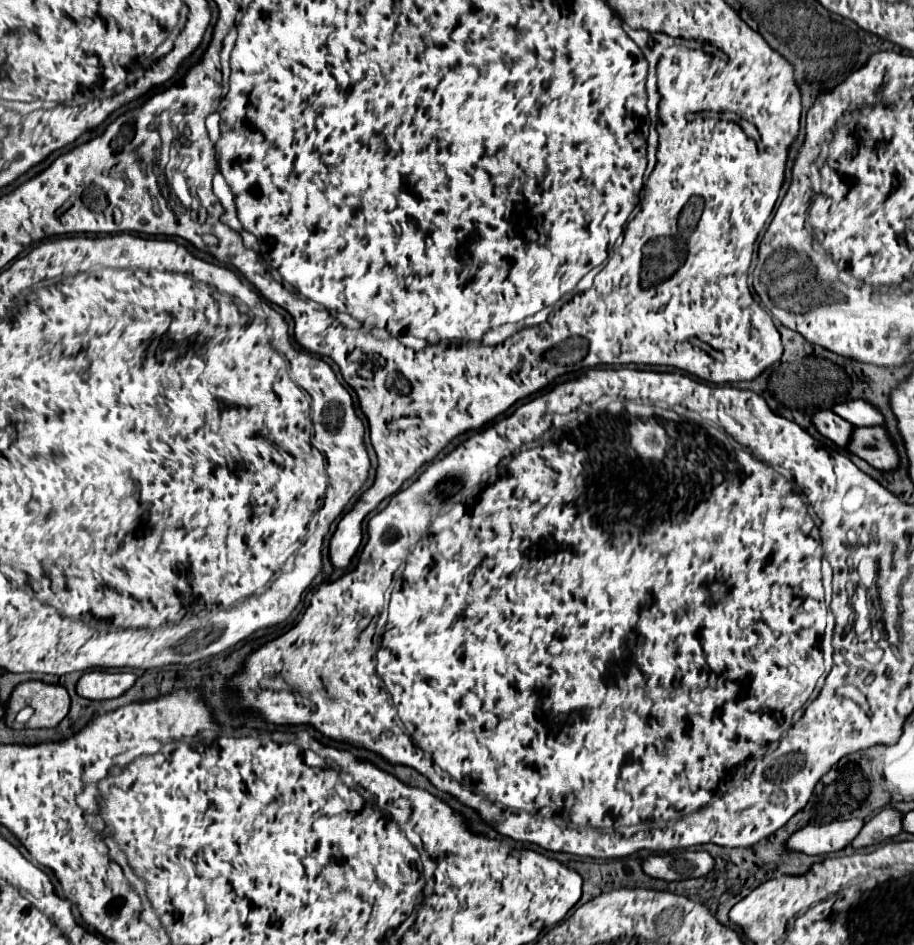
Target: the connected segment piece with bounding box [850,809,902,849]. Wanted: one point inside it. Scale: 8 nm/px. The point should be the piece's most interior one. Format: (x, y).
(887, 823)

